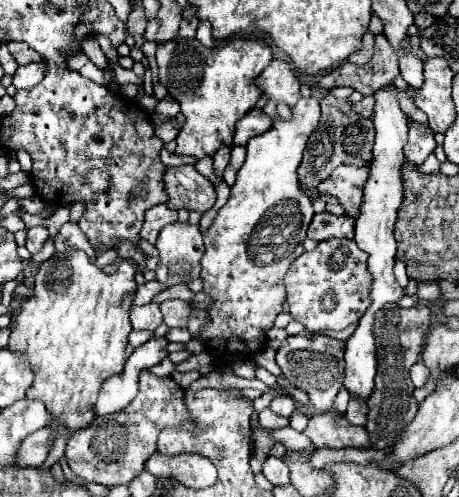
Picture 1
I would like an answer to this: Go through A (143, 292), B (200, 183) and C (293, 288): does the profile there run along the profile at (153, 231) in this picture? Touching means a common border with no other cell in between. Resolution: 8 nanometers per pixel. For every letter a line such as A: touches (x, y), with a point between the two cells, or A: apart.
A: apart
B: touches (171, 208)
C: apart

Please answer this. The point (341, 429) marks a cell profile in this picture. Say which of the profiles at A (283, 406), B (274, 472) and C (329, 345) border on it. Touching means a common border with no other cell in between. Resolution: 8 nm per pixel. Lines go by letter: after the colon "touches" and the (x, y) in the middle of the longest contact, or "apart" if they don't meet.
A: apart
B: apart
C: touches (323, 412)

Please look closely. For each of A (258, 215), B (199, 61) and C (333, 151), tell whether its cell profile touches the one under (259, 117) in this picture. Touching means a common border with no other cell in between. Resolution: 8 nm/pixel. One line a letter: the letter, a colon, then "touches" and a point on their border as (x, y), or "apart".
A: touches (259, 134)
B: touches (237, 123)
C: apart

